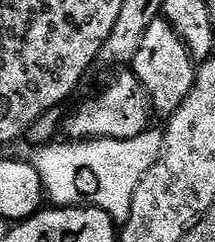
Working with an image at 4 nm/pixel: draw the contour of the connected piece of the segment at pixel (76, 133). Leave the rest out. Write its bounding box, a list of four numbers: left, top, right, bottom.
[64,69,152,141]

